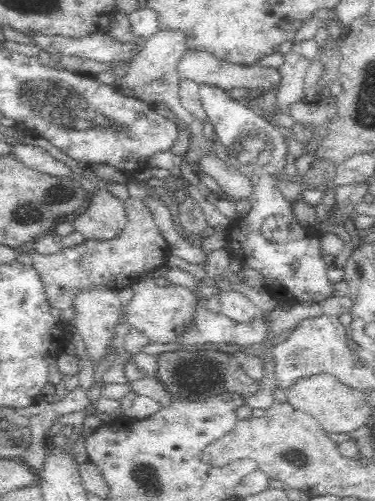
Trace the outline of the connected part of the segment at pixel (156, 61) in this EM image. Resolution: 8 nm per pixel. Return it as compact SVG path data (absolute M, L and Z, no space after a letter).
M158 30L151 35L149 40L145 41L140 54L131 62L129 70L123 76L117 78L112 83L116 91L123 96L135 97L143 102L155 104L164 102L171 108L172 112L181 118L187 126L195 124L197 120L188 110L183 108L180 103L180 78L177 71L177 66L185 54L186 39L178 32L169 32L168 30Z

